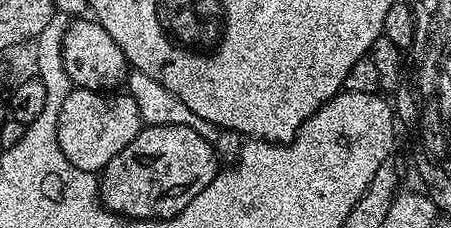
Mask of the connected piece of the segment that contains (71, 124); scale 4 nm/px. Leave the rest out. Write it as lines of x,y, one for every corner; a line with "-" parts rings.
82,87
70,89
59,109
59,149
63,149
63,157
67,157
75,169
100,173
105,170
107,161
115,157
115,153
127,149
127,145
135,141
142,126
139,104
132,95
92,91

